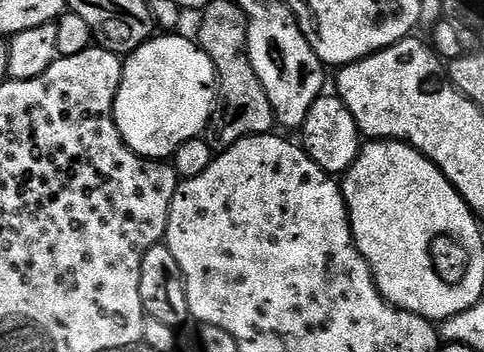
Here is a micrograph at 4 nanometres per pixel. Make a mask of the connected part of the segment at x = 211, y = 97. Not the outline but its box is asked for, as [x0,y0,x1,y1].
[113,35,217,159]

